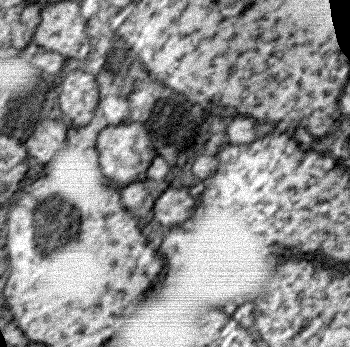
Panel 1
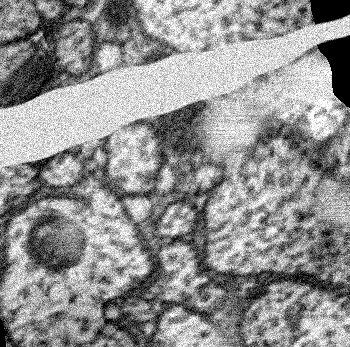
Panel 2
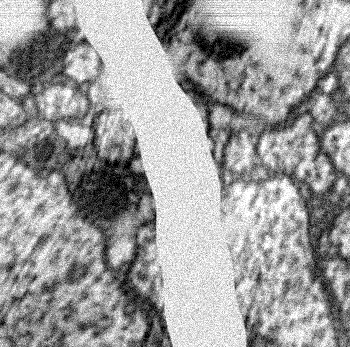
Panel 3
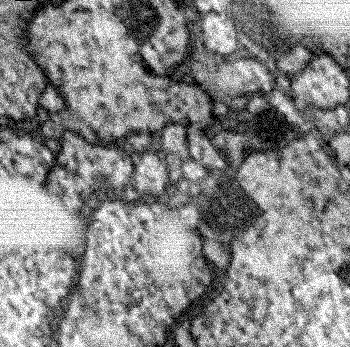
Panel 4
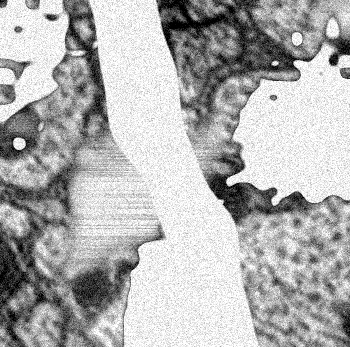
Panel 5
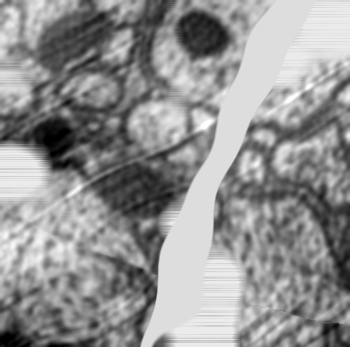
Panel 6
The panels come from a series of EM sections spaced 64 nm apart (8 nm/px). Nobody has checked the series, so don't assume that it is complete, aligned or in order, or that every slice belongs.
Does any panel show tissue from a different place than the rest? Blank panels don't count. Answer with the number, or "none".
none

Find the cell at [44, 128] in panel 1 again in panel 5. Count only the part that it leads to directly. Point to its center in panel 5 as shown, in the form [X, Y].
[15, 222]

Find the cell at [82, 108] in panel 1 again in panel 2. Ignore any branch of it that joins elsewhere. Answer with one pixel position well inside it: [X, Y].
[75, 41]

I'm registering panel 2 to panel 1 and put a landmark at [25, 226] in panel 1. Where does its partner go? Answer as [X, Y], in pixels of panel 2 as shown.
[25, 232]

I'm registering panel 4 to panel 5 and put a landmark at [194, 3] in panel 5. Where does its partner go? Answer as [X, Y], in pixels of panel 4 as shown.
[34, 153]

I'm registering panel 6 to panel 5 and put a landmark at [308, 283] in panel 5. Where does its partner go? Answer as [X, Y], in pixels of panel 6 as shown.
[27, 287]

